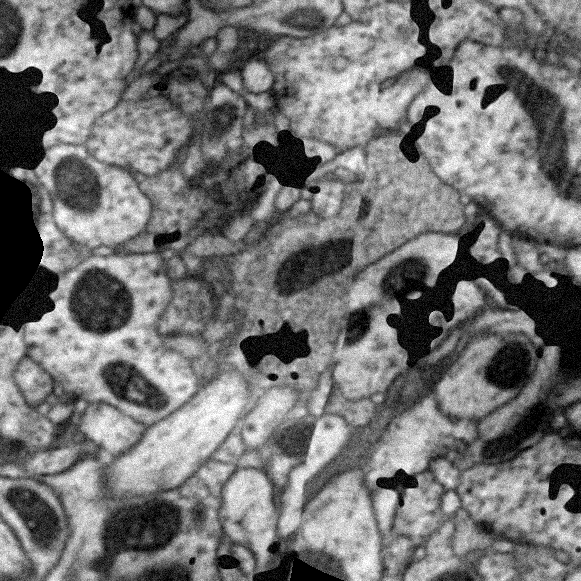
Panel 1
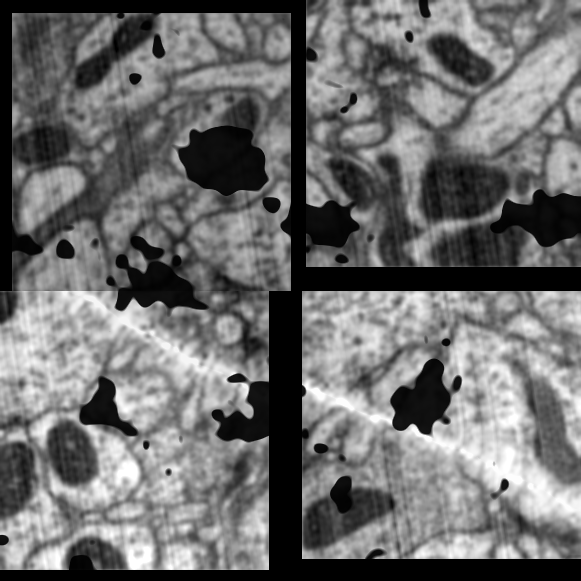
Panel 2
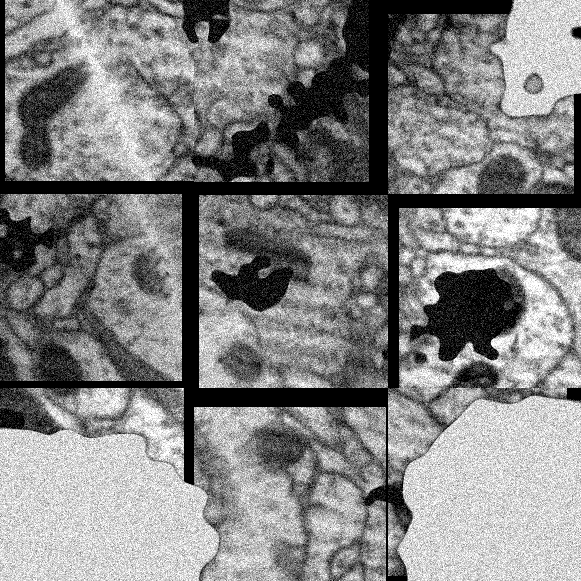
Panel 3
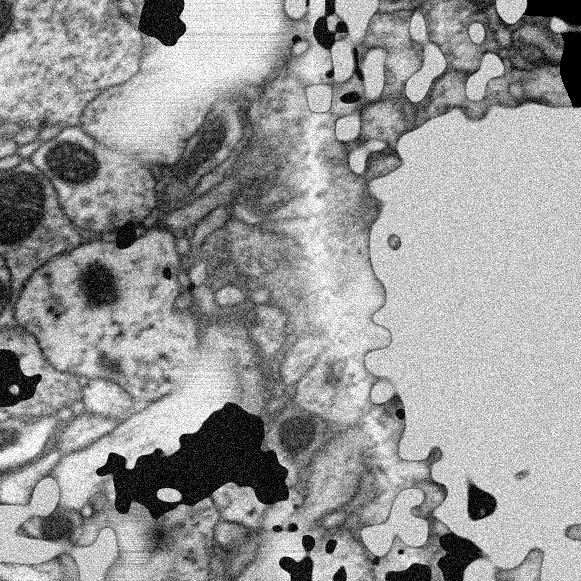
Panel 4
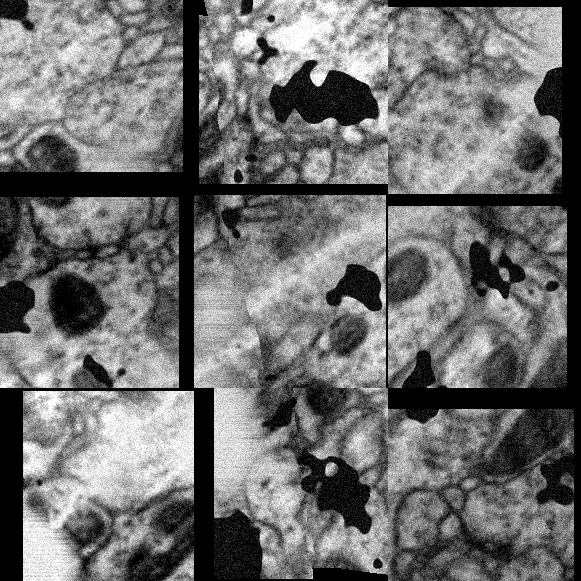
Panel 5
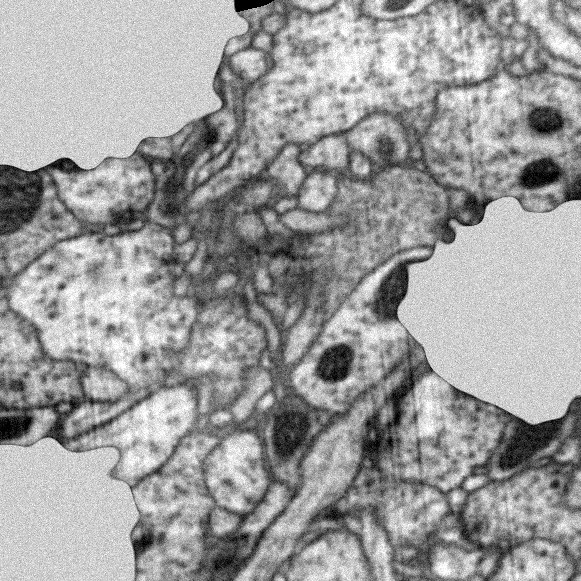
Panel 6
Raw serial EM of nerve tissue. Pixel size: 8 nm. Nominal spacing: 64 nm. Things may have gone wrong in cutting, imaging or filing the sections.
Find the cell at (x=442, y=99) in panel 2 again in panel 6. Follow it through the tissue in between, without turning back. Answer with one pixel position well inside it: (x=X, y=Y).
(x=98, y=384)

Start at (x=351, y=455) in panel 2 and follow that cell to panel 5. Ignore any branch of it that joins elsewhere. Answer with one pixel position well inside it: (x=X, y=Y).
(x=316, y=167)

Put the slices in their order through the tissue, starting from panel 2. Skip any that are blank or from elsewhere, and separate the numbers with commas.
2, 1, 3, 5, 4, 6

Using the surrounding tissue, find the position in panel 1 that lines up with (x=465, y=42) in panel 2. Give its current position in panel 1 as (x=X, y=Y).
(x=145, y=373)

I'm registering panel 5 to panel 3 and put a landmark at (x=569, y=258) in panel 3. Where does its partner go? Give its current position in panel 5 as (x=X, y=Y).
(x=3, y=261)

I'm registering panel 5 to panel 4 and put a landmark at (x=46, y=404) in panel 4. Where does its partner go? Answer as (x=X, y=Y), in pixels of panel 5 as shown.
(x=59, y=423)

